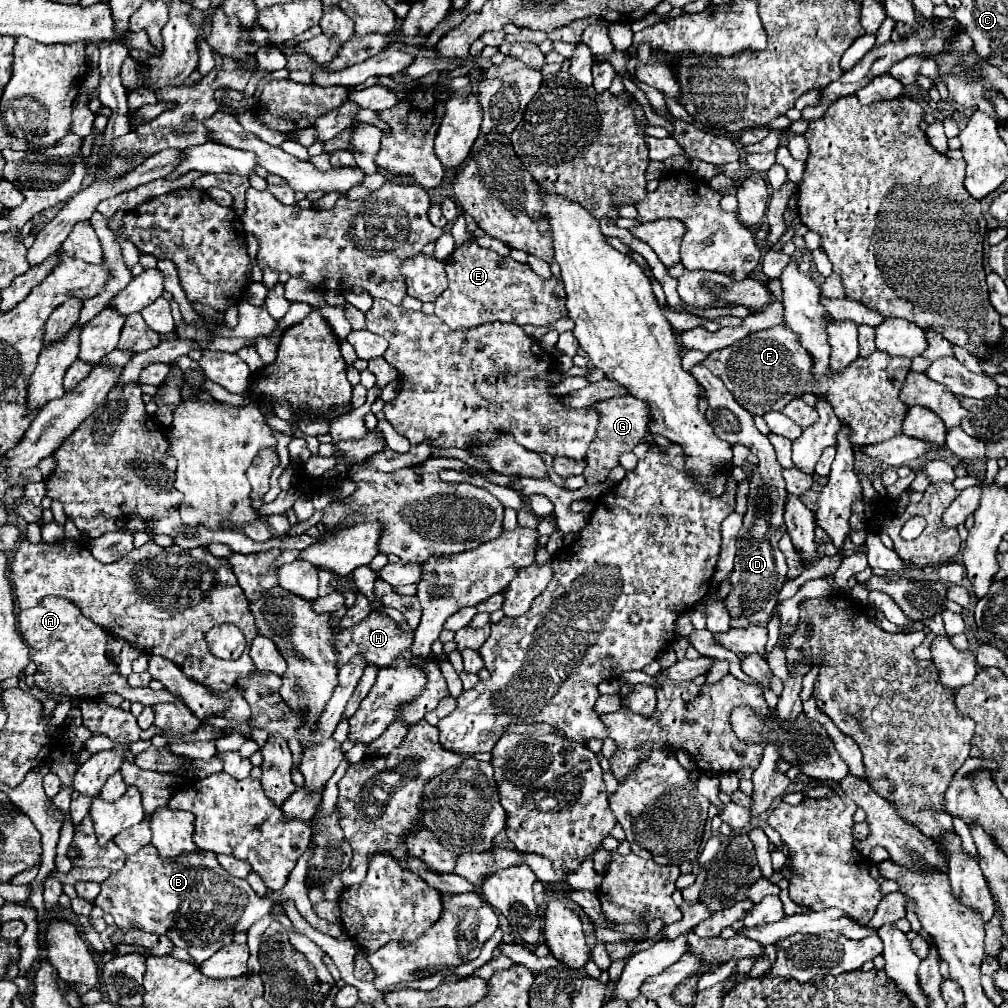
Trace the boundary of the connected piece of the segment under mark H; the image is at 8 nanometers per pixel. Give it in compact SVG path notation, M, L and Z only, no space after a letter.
M372 612L368 614L360 624L352 628L344 628L338 634L338 666L344 666L354 654L364 654L368 664L378 664L380 668L390 666L396 656L410 656L410 644L414 640L414 634L404 632L398 628L398 624L384 612Z

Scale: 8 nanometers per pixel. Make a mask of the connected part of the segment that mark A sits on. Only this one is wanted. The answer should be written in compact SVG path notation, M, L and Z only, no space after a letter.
M56 596L42 598L34 608L28 608L28 610L22 610L20 612L18 626L20 626L22 638L30 646L32 660L38 666L36 676L34 676L36 678L36 686L40 690L44 690L44 692L66 694L66 696L72 696L72 698L78 698L78 700L100 698L102 694L116 692L116 694L122 694L124 700L128 700L128 702L140 702L142 706L152 706L152 704L180 700L180 696L166 692L166 688L162 688L158 692L152 690L152 688L130 688L128 682L126 682L126 678L120 676L118 666L106 654L106 638L108 638L108 634L100 626L96 626L94 622L86 620L86 616L70 600L66 600L66 598L56 598Z

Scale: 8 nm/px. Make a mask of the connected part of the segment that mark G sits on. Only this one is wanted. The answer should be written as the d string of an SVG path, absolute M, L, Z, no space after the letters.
M630 394L598 402L592 408L598 408L598 414L602 416L602 420L598 426L598 436L594 438L594 444L590 444L590 452L586 454L588 466L584 470L584 476L586 476L588 484L596 484L596 482L606 480L610 470L620 464L620 456L624 452L632 452L636 444L640 444L642 440L646 440L646 436L650 436L648 426L652 420L650 406L644 400L630 396Z

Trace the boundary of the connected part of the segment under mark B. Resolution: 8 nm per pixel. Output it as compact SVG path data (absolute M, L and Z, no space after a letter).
M312 839L310 848L298 858L288 882L280 890L272 890L264 898L260 898L246 880L230 876L216 860L214 852L190 852L182 856L174 856L174 860L166 860L158 854L152 844L140 848L138 852L130 854L126 866L108 876L102 882L102 892L94 900L104 912L114 916L114 922L126 930L142 930L166 936L172 940L174 946L186 948L196 964L208 960L214 952L224 948L232 942L234 934L248 930L256 920L262 920L270 914L272 906L282 900L294 900L298 912L324 934L334 938L346 938L344 928L340 924L330 924L316 916L312 904L308 900L306 888L306 872L308 860L312 858L316 844Z

